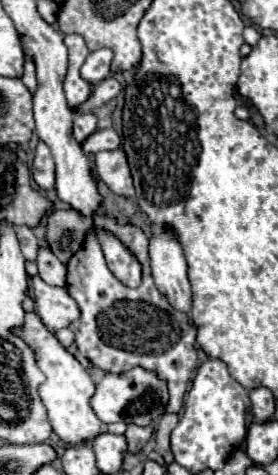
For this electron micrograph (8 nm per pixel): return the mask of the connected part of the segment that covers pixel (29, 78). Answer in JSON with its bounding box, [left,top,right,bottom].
[22,54,36,92]

